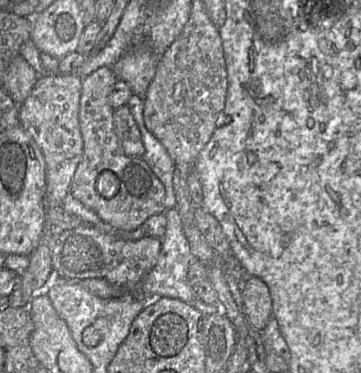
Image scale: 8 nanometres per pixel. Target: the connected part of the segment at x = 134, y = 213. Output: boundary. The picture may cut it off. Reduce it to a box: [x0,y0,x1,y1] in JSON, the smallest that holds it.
[70,67,165,232]

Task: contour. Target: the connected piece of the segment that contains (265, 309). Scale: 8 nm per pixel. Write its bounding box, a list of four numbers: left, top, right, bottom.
[242,277,272,332]

